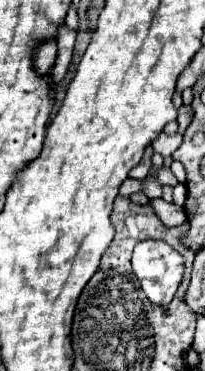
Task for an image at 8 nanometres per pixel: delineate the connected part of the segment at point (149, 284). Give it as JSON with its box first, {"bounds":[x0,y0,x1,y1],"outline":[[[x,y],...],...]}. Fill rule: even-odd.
{"bounds":[132,240,184,304],"outline":[[[162,240],[136,244],[132,254],[134,274],[154,304],[168,304],[184,274],[184,258]]]}

